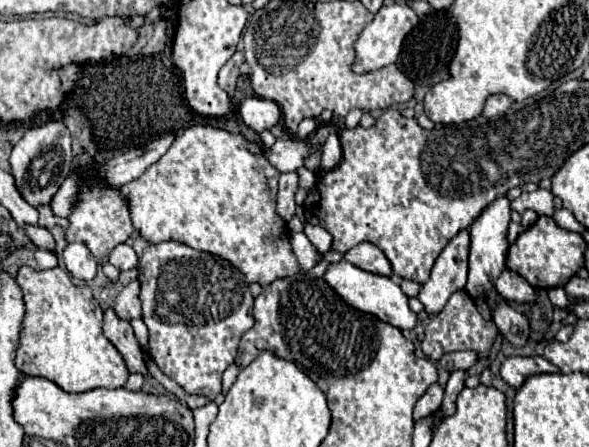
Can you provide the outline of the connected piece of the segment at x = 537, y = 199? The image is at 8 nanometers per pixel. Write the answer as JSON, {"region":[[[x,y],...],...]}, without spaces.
{"region":[[[535,190],[535,192],[523,192],[519,198],[511,200],[511,208],[523,214],[525,210],[535,210],[539,216],[551,216],[553,214],[553,194],[549,190]]]}

